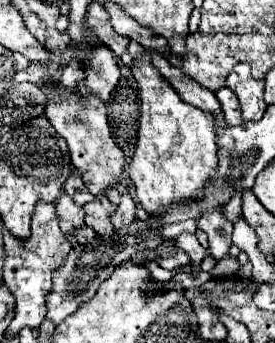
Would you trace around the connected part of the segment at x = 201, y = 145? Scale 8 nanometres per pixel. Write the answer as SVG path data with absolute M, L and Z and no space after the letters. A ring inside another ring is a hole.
M149 50L133 58L131 72L141 98L137 146L129 166L137 202L147 212L155 212L157 208L171 208L175 198L201 196L217 166L213 116L181 100L175 88L151 64Z

